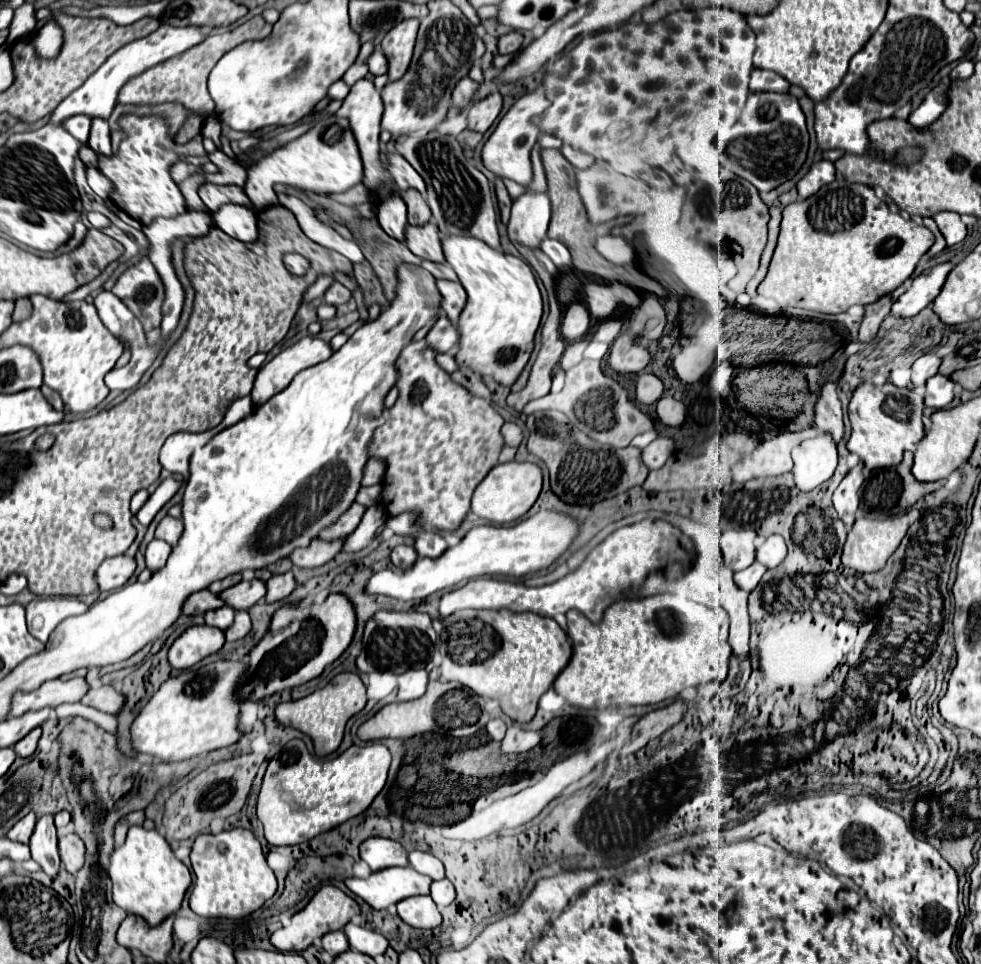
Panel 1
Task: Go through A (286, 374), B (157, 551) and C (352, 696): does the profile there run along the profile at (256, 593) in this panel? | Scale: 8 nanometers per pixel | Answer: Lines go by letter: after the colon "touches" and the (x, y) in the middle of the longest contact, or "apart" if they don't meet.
A: apart
B: apart
C: apart

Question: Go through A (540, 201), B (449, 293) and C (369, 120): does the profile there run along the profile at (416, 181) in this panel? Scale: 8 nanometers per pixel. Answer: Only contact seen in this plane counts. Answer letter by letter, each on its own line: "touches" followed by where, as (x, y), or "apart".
A: apart
B: apart
C: touches (388, 173)

